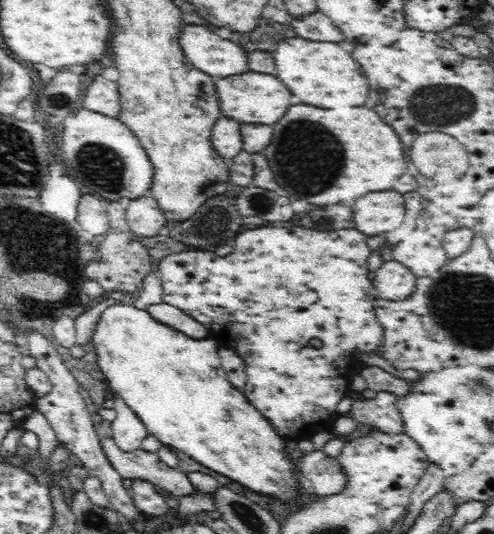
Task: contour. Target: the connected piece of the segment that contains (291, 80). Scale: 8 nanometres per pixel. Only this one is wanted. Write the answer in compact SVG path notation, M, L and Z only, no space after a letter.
M300 37L278 39L272 50L274 78L280 80L286 90L298 98L298 102L332 108L336 104L362 106L366 102L367 84L361 70L351 57L350 49L334 41L304 40Z

